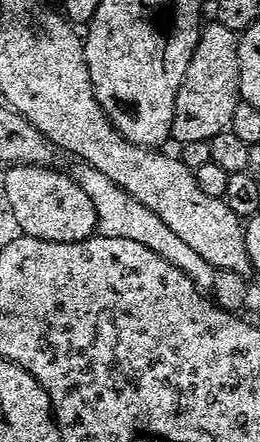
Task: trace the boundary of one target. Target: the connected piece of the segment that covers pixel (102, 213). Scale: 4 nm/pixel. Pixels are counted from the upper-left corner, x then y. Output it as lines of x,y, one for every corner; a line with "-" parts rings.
79,163
77,167
78,169
73,169
72,175
80,190
84,190
88,198
92,198
92,206
96,208
97,235
108,238
132,238
132,242
140,242
143,246
148,246
148,250
156,250
160,258
184,270
184,274
192,278
197,288
213,289
216,269
204,262
204,258
200,258
200,254
196,254
196,250
192,250
192,246
182,241
169,226
164,226
164,222
156,213
148,210
148,206
144,206
136,198
132,198
119,184
112,182
112,178
100,174
100,170
96,170
91,164

